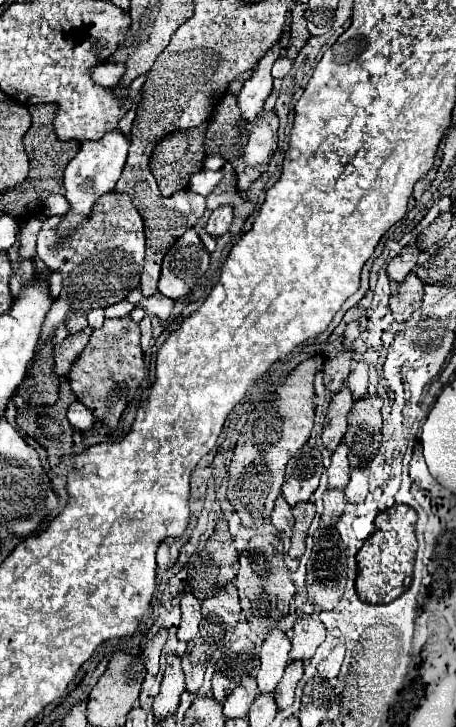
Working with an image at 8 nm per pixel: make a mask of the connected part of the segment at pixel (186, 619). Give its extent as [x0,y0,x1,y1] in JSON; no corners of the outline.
[177,593,201,641]

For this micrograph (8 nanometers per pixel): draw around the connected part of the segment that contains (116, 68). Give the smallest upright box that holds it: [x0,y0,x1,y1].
[93,63,125,89]

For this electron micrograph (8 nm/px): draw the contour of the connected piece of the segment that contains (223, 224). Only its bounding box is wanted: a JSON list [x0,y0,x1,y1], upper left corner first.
[205,205,233,237]

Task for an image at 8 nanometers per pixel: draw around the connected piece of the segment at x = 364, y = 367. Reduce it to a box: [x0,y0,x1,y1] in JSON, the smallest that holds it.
[347,361,369,399]

